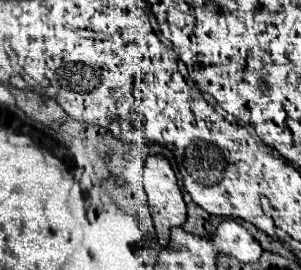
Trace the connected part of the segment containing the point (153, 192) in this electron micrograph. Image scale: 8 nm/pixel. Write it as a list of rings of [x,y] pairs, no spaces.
[[[148,155],[144,165],[144,189],[162,247],[168,245],[170,229],[186,221],[186,205],[170,163],[162,155]]]

